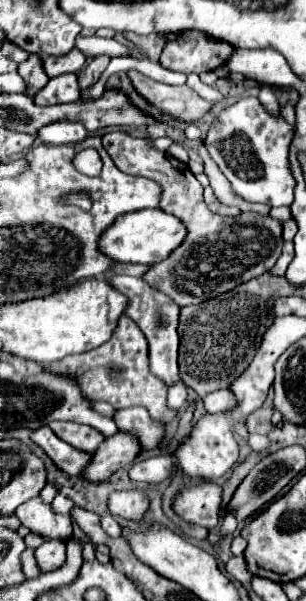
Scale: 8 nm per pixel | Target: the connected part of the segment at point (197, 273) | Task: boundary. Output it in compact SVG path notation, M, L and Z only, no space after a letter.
M113 130L103 136L103 146L121 172L147 176L159 182L163 186L159 208L179 216L187 226L189 234L183 246L179 246L179 250L175 250L167 260L151 266L149 272L143 276L145 282L175 298L179 306L193 306L211 300L247 282L249 278L261 276L275 266L283 246L279 220L255 212L243 212L235 220L213 214L203 200L203 186L191 174L187 164L175 160L167 152L151 150L149 138L133 138L127 132Z

